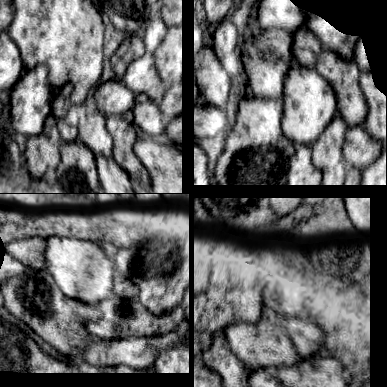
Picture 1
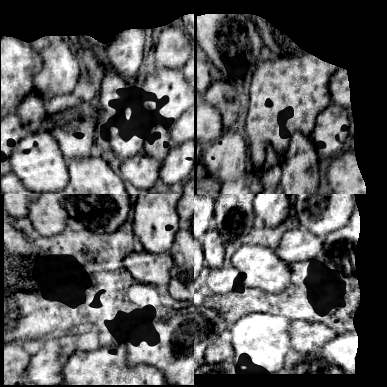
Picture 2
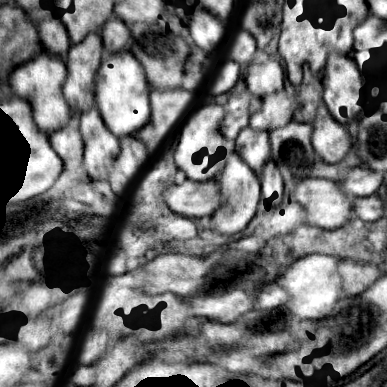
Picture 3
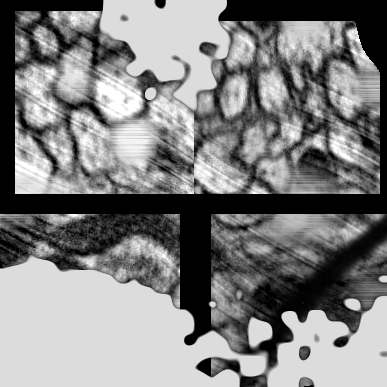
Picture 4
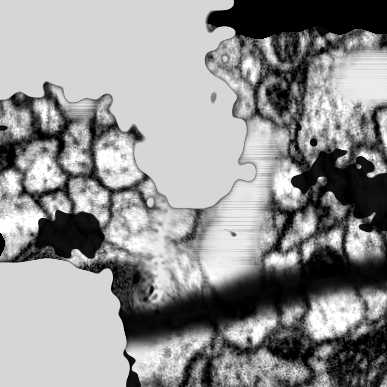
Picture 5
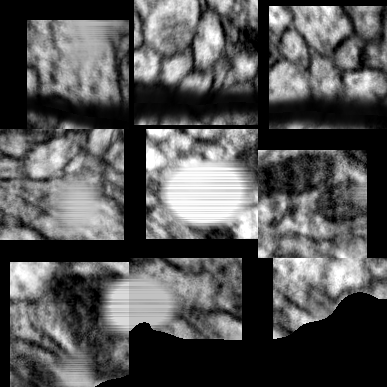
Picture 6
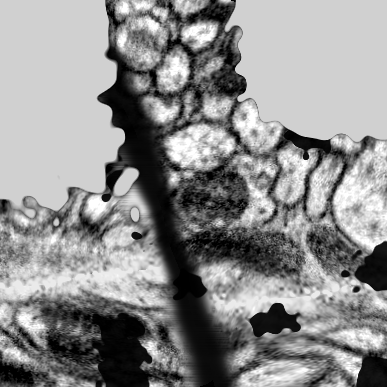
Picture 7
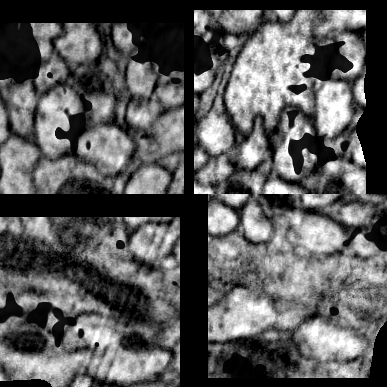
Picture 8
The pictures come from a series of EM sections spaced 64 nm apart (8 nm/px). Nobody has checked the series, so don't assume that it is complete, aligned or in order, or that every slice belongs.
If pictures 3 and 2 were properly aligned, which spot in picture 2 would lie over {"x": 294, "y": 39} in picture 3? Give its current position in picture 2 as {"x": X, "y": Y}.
{"x": 260, "y": 118}

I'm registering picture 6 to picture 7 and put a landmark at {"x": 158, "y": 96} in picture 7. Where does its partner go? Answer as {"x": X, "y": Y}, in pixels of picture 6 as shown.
{"x": 196, "y": 70}

